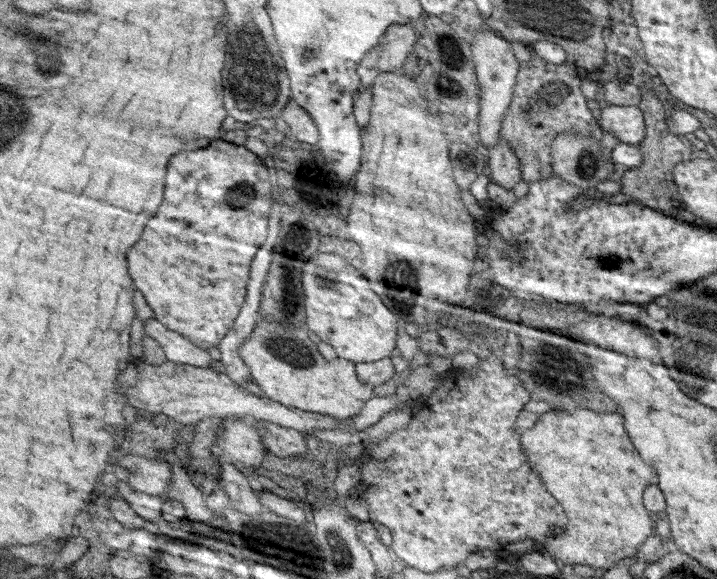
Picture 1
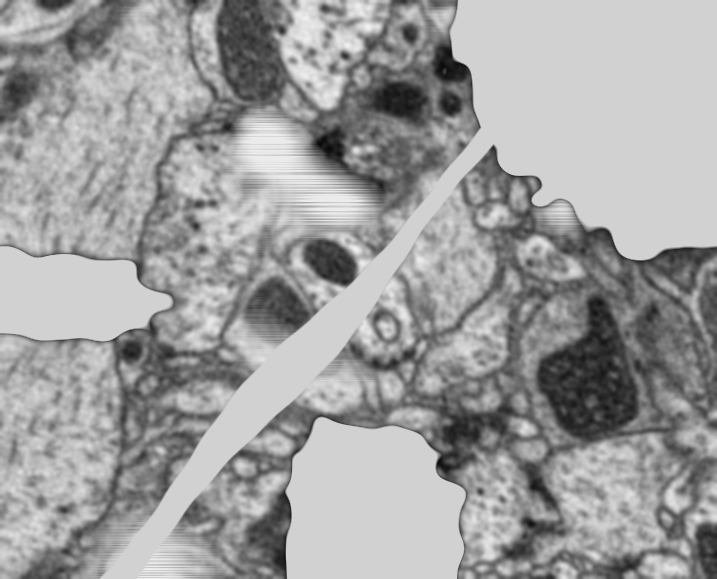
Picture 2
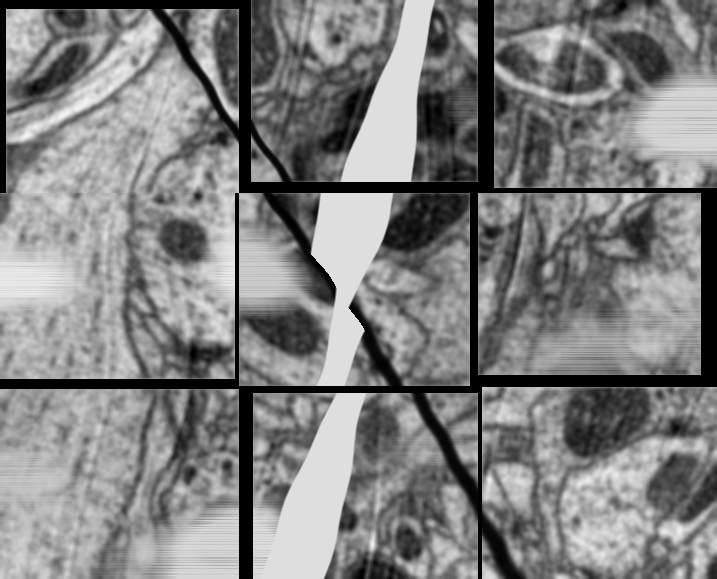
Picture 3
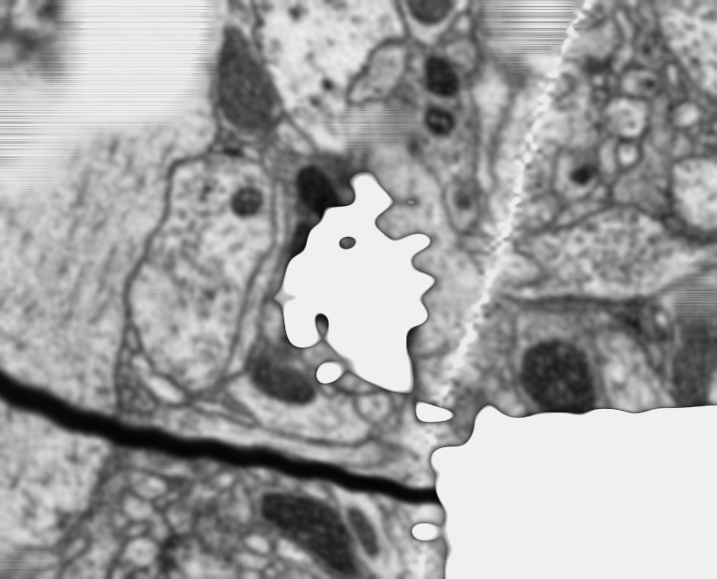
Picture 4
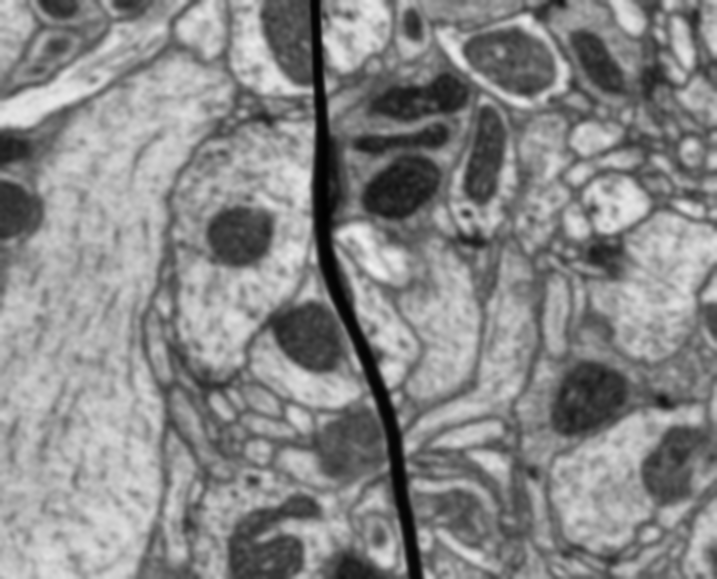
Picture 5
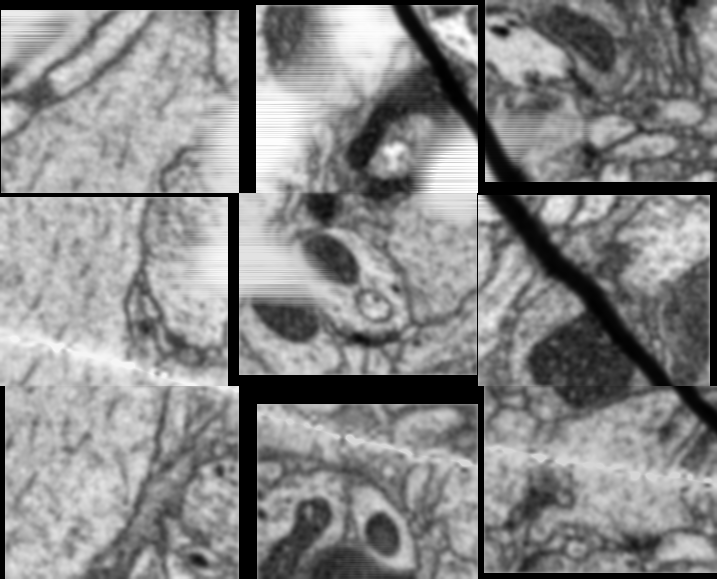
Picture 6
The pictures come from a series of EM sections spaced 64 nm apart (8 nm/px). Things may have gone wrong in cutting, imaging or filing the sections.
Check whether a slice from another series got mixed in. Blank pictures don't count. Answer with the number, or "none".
none

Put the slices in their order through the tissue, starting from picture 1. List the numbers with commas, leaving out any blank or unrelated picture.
1, 4, 2, 6, 3, 5

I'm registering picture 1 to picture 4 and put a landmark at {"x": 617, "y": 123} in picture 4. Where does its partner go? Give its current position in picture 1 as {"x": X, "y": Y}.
{"x": 614, "y": 131}

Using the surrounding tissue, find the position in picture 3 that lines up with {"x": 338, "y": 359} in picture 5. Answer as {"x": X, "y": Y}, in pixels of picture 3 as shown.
{"x": 316, "y": 339}

